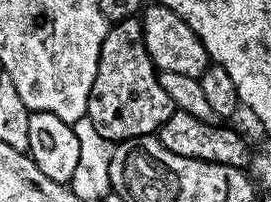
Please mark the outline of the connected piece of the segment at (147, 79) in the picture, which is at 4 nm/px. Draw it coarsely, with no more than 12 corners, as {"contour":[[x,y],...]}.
{"contour":[[142,20],[101,43],[86,117],[112,143],[146,137],[172,111]]}

